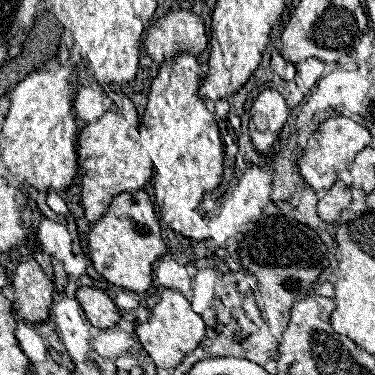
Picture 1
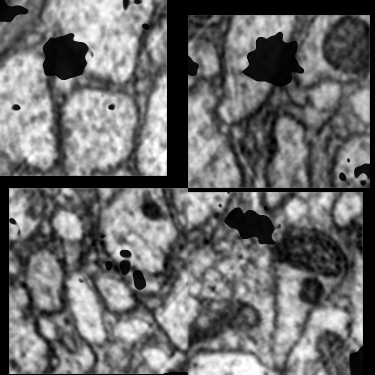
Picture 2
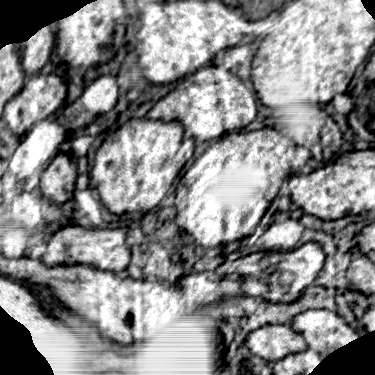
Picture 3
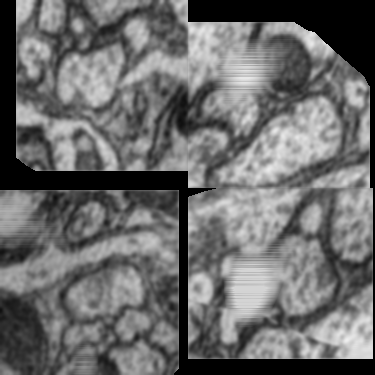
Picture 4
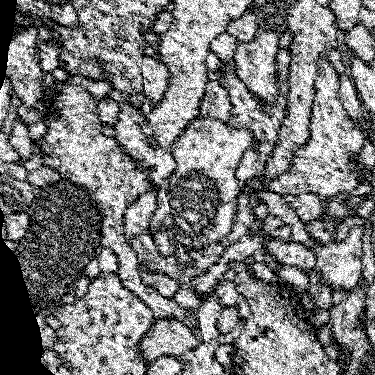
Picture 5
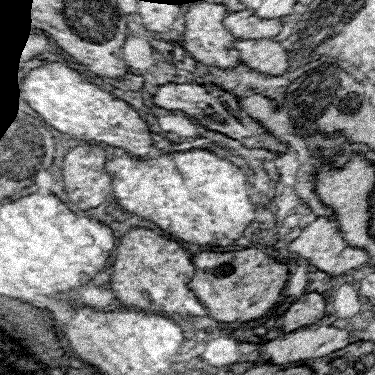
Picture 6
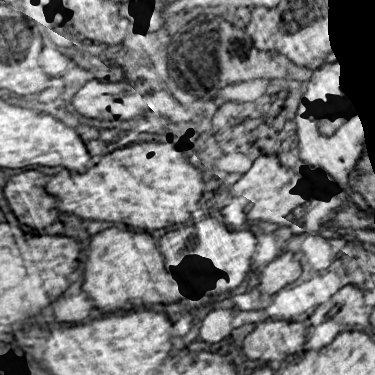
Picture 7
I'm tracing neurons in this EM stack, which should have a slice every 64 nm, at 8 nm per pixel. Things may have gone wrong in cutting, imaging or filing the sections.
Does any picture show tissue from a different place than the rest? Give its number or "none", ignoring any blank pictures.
5

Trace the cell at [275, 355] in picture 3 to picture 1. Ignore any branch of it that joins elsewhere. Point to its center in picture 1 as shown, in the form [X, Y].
[329, 207]

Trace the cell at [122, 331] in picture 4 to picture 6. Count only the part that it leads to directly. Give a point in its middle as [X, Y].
[243, 22]

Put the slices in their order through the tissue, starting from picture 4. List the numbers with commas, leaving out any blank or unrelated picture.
4, 1, 7, 2, 6, 3

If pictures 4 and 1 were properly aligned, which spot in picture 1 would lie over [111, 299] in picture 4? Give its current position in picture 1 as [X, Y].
[333, 158]

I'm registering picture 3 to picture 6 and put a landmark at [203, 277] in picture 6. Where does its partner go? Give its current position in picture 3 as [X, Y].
[173, 139]

